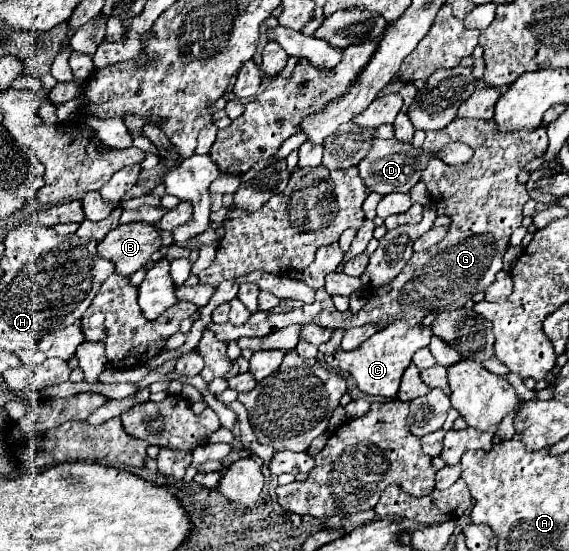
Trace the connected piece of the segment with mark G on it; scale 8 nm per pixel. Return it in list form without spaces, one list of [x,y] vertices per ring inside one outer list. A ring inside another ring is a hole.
[[[456,118],[446,128],[438,132],[426,132],[426,140],[422,150],[430,154],[428,166],[422,172],[420,182],[426,184],[430,198],[438,208],[438,214],[446,214],[452,218],[448,234],[434,248],[426,252],[414,252],[406,262],[402,272],[388,284],[378,288],[368,288],[368,300],[360,312],[338,312],[332,304],[332,298],[324,288],[316,290],[316,300],[312,304],[304,304],[286,314],[268,314],[254,312],[250,320],[238,328],[230,322],[226,324],[210,324],[208,328],[218,334],[218,340],[232,342],[242,336],[266,336],[290,324],[316,324],[322,328],[354,328],[364,324],[376,324],[378,328],[386,328],[398,318],[404,318],[408,326],[416,326],[424,316],[444,310],[462,308],[474,294],[484,292],[502,270],[502,254],[508,248],[508,240],[512,230],[522,224],[522,206],[530,198],[526,186],[516,182],[516,176],[536,156],[542,156],[546,150],[546,128],[536,128],[536,132],[510,132],[502,136],[492,120],[472,120],[472,118]],[[452,142],[464,142],[474,150],[470,162],[460,166],[450,166],[440,160],[436,154]]]

